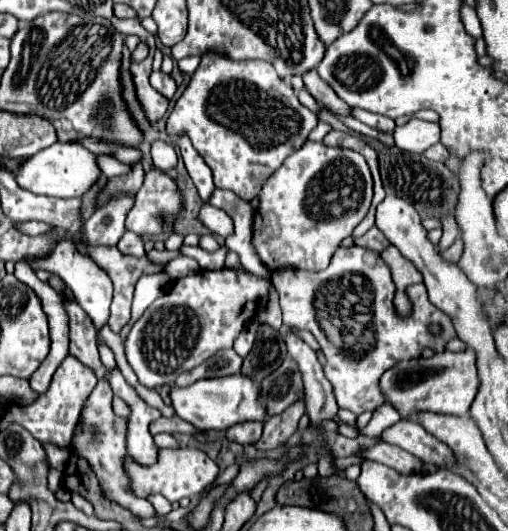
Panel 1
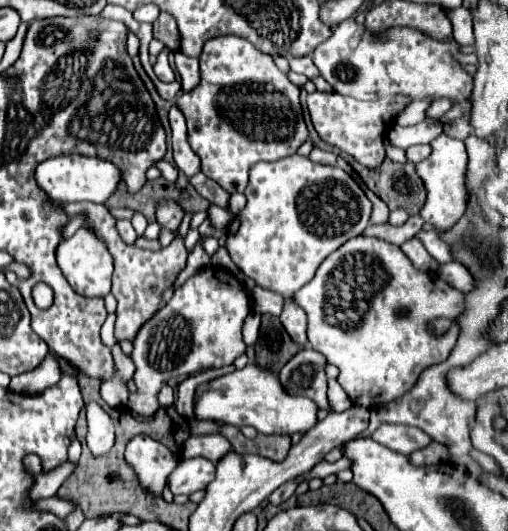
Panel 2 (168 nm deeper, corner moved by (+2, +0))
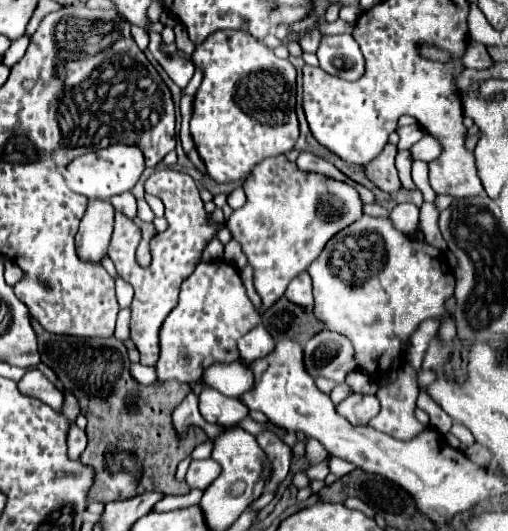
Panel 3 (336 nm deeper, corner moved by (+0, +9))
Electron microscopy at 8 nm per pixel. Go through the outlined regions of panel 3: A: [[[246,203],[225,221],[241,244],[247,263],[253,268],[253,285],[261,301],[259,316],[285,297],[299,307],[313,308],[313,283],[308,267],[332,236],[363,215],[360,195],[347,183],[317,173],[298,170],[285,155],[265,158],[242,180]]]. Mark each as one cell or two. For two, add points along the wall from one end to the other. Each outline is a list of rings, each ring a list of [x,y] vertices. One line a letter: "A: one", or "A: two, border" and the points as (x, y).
A: two, border (306, 271), (296, 275), (287, 284), (284, 296)

